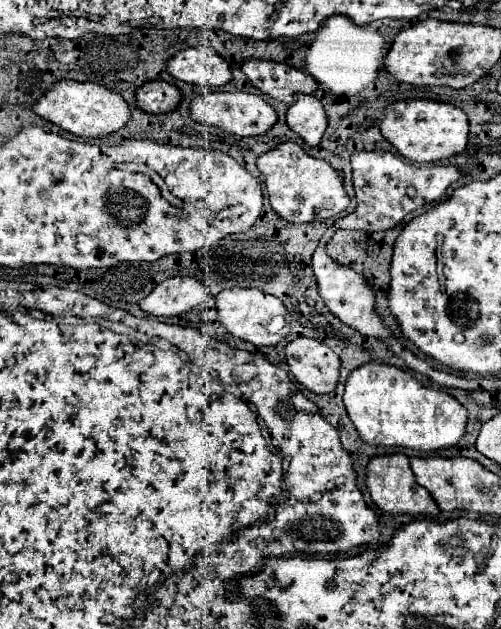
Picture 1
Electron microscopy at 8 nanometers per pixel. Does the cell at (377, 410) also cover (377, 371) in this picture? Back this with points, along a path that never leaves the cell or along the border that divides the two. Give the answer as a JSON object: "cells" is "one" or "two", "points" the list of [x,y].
{"cells":"one","points":[[384,384]]}

